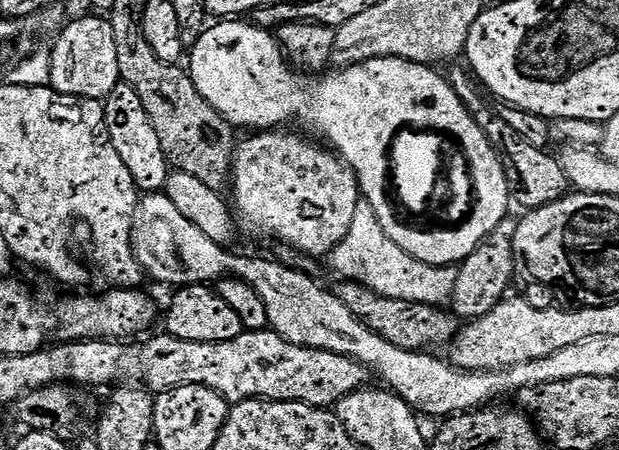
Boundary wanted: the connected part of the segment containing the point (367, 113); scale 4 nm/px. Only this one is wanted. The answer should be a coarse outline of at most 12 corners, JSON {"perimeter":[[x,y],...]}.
{"perimeter":[[240,18],[197,38],[198,94],[237,129],[334,150],[376,213],[396,124],[493,154],[435,67],[383,56],[305,74]]}

